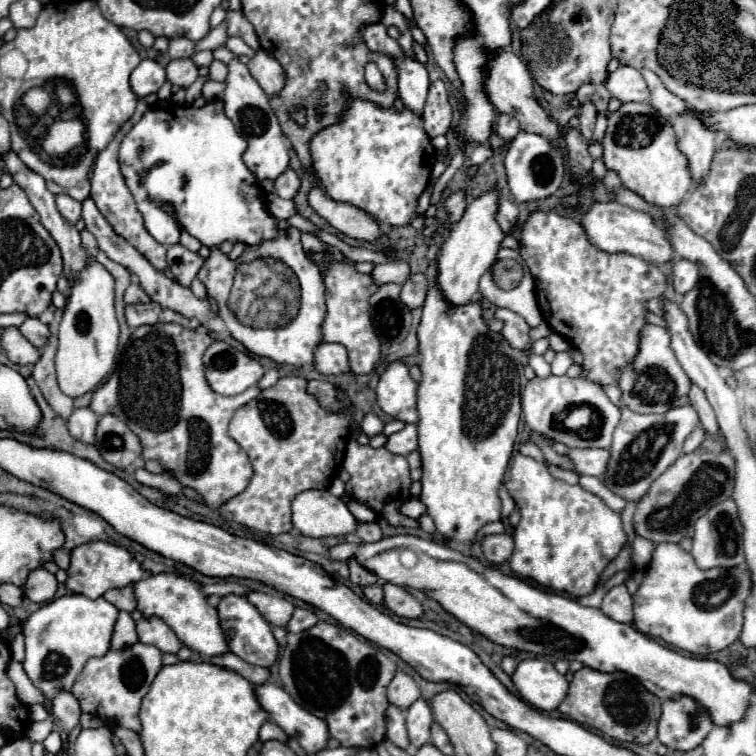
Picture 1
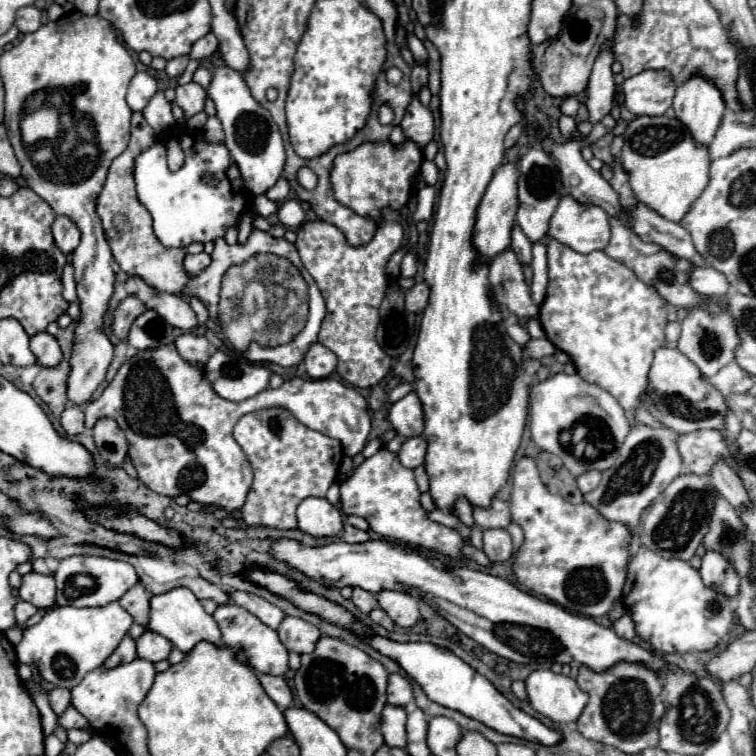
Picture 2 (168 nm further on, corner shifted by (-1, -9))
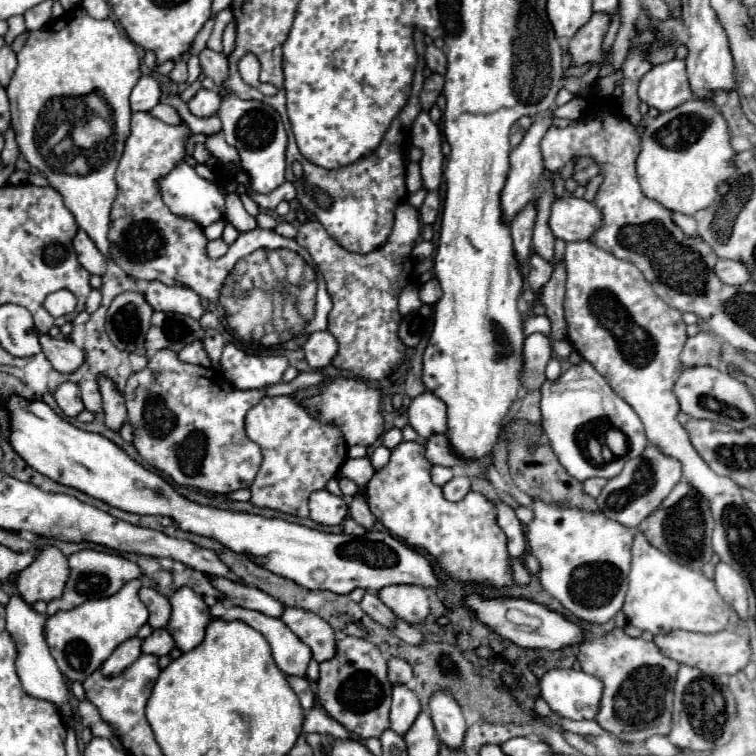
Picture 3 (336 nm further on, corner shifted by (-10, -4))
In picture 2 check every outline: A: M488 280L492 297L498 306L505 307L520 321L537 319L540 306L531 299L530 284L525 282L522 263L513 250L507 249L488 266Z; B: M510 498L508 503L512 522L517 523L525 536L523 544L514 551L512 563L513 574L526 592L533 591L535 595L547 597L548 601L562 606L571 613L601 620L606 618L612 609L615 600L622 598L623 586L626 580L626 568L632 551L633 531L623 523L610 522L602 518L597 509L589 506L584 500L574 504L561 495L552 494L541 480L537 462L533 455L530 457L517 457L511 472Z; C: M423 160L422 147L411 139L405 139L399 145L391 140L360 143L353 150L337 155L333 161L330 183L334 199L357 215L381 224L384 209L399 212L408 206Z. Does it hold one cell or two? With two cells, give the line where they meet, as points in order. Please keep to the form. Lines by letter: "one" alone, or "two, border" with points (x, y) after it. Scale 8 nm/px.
A: one
B: one
C: one

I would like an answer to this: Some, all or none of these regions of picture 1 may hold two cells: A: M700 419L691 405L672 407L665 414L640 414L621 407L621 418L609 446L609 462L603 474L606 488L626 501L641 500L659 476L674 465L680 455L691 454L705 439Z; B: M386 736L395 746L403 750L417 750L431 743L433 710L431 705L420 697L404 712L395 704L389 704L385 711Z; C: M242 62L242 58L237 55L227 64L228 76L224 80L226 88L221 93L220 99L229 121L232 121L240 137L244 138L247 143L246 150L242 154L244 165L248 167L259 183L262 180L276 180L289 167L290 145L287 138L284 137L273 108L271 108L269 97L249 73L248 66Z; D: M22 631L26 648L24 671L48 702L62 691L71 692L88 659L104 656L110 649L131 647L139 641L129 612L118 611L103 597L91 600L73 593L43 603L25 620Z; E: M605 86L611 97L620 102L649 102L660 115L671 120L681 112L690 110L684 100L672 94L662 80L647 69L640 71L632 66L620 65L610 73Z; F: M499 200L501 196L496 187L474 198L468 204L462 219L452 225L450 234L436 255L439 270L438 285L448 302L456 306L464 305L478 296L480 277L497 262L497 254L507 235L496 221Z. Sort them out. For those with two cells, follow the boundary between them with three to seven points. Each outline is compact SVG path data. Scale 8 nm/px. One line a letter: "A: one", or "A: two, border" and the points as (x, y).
A: two, border (698, 427), (684, 441), (682, 445), (683, 453)
B: two, border (404, 712), (406, 731), (411, 747)
C: one
D: two, border (119, 611), (110, 638), (110, 648)
E: two, border (641, 71), (641, 75), (647, 83), (647, 88), (650, 92), (648, 101)
F: one

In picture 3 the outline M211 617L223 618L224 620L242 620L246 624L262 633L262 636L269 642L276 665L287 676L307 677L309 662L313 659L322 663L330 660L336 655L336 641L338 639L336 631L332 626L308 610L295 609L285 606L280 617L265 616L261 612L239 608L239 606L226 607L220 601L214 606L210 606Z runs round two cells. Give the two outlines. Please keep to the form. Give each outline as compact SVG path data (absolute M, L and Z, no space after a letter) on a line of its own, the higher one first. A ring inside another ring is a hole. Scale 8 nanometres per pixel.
M220 601L214 606L210 606L209 614L211 617L223 618L224 620L242 620L246 624L262 633L262 636L269 642L276 665L287 676L307 677L309 662L313 659L310 648L280 620L279 617L265 616L261 612L239 608L239 606L226 607Z
M285 606L279 618L310 648L314 661L326 662L336 655L338 637L324 618L289 606Z

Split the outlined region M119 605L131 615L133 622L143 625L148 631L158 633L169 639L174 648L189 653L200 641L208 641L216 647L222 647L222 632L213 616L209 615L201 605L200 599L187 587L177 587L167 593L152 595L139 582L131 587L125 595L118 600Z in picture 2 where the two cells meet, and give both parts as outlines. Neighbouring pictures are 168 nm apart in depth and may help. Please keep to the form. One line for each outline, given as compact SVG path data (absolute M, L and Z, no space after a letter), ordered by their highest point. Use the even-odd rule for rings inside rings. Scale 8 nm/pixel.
M139 582L137 586L133 586L129 591L125 592L125 595L118 600L118 603L131 615L133 622L147 628L151 597L152 594Z
M177 587L167 593L152 595L150 600L149 621L146 628L169 639L174 648L189 653L200 641L208 641L216 647L222 647L222 632L213 616L209 615L201 605L200 599L187 587Z

